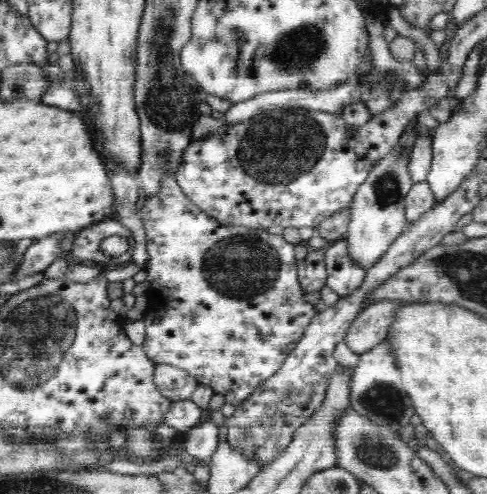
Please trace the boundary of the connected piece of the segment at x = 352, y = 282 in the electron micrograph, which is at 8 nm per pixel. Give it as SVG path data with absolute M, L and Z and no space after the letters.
M342 238L328 244L324 249L324 261L327 267L327 285L339 298L352 294L366 276L366 267L360 265L350 255L347 239Z

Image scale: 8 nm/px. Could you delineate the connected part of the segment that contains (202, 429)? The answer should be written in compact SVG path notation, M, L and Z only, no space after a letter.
M212 421L200 423L186 433L184 449L194 460L208 461L216 453L219 446L218 427Z

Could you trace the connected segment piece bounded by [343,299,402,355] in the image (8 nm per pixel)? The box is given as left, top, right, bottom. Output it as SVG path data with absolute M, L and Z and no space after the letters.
M384 299L370 303L361 310L343 338L344 344L356 354L368 352L384 341L392 324L398 320L402 301Z

